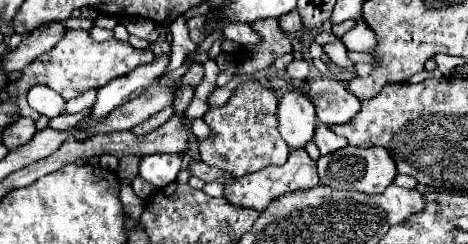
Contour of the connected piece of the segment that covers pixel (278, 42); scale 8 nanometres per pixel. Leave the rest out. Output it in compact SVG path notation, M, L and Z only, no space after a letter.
M268 18L268 20L260 20L254 22L252 28L262 36L262 42L258 46L252 48L244 48L240 50L240 54L250 54L248 60L236 60L240 66L240 72L258 72L268 68L278 56L292 52L292 44L286 38L286 34L282 34L278 20Z

